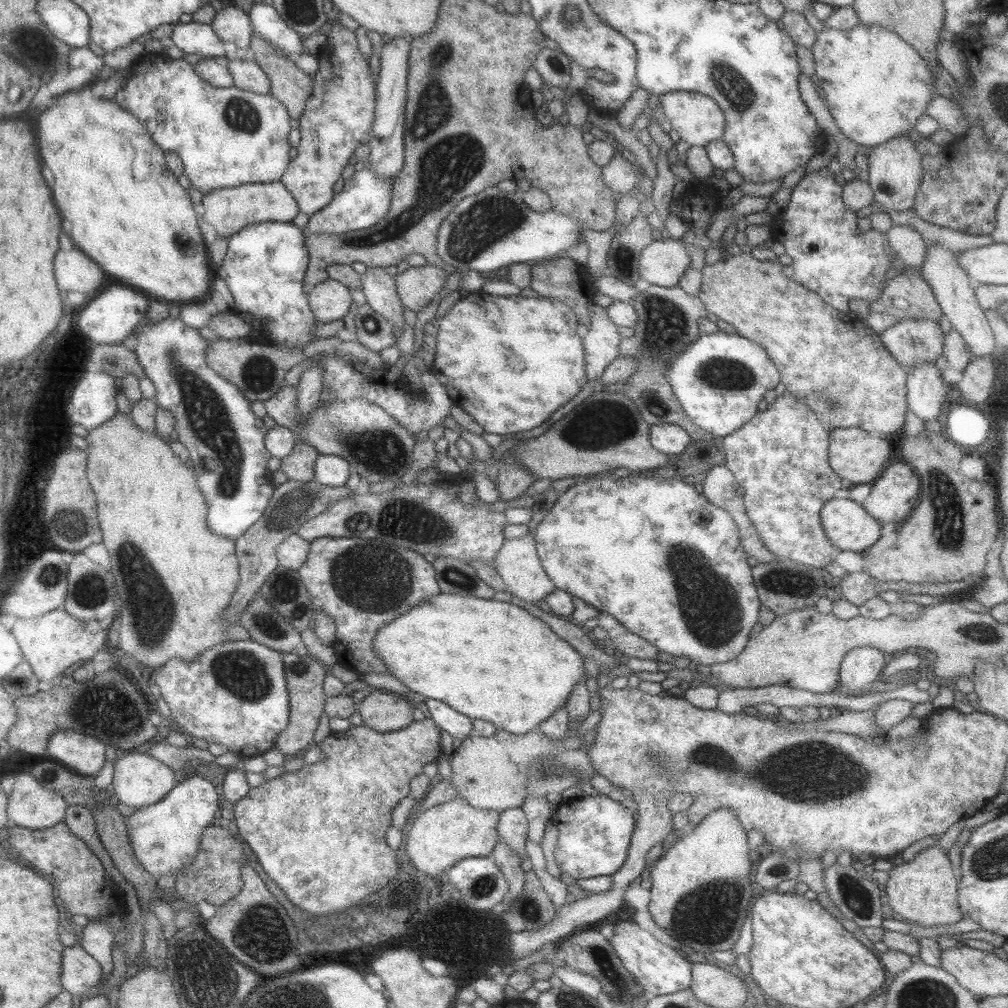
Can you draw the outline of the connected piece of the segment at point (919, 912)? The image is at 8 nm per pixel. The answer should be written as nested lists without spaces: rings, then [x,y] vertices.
[[[938,845],[921,850],[913,860],[894,865],[889,871],[885,892],[893,912],[910,922],[927,927],[937,925],[956,925],[963,916],[958,907],[958,878],[955,876],[948,853]]]

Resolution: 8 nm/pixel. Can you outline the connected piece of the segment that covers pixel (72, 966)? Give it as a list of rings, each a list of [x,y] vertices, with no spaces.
[[[79,944],[66,947],[62,957],[60,983],[73,997],[85,996],[102,978],[102,966]]]

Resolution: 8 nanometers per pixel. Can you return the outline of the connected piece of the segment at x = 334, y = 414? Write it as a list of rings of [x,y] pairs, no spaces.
[[[284,384],[276,394],[264,401],[267,415],[278,425],[290,429],[297,440],[313,446],[318,452],[347,460],[349,470],[357,472],[362,480],[368,480],[369,483],[401,482],[414,461],[415,441],[408,429],[396,422],[394,416],[364,398],[348,398],[344,401],[329,399],[325,405],[318,404],[308,418],[302,418],[298,416],[296,397],[296,386]]]

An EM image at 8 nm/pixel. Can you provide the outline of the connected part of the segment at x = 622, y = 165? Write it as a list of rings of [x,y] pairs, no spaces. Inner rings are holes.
[[[616,151],[610,162],[602,167],[606,185],[615,193],[626,194],[639,179],[638,165],[629,155]]]

